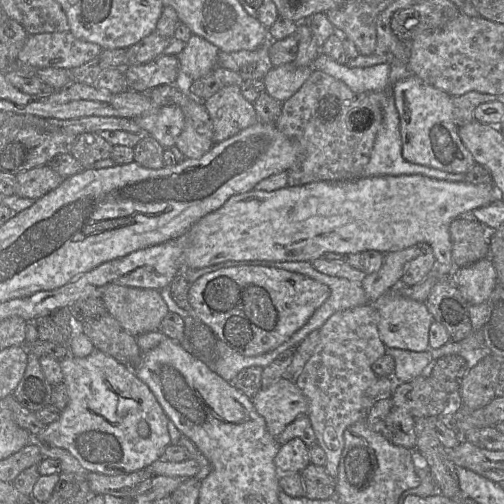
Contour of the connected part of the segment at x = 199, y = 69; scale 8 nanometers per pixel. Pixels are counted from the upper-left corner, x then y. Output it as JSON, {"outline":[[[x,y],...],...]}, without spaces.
{"outline":[[[192,34],[184,50],[178,55],[179,68],[186,80],[199,79],[218,66],[220,50],[204,38]]]}

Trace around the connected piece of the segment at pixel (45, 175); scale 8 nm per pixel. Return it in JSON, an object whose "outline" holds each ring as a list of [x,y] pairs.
{"outline":[[[48,164],[32,168],[16,175],[15,195],[37,200],[57,188],[63,180]]]}

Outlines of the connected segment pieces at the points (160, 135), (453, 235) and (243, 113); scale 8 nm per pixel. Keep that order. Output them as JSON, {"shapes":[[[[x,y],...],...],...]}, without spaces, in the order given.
{"shapes":[[[[164,106],[134,119],[144,135],[155,138],[163,147],[175,145],[183,130],[185,116],[180,106]]],[[[463,213],[449,227],[452,259],[459,267],[488,257],[489,253],[493,228],[483,225],[471,213]]],[[[225,85],[202,101],[213,124],[213,143],[218,144],[256,124],[257,113],[237,85]]]]}

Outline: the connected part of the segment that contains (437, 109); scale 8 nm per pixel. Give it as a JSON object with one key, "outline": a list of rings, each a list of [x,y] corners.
{"outline":[[[411,73],[406,78],[394,83],[391,88],[395,107],[399,115],[403,157],[409,162],[446,172],[468,173],[476,164],[476,161],[459,137],[458,126],[455,124],[453,118],[452,96],[425,83]]]}

